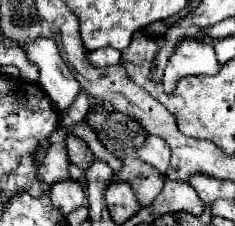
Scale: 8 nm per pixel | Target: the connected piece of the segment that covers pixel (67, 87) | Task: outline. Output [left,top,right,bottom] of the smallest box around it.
[22,37,80,113]

